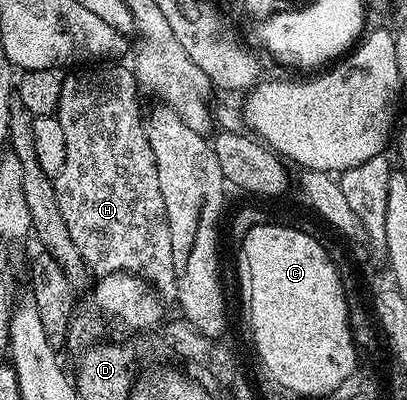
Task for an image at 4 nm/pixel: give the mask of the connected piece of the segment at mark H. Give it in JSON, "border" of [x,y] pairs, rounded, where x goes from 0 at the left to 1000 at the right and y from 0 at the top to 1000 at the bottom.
{"border":[[[295,155],[226,160],[184,173],[187,180],[170,178],[157,193],[150,250],[133,288],[152,310],[162,350],[162,410],[145,415],[133,435],[138,508],[219,688],[312,680],[351,695],[396,738],[420,738],[432,723],[432,683],[423,668],[408,500],[398,500],[398,470],[388,470],[388,420],[354,328],[332,178],[300,163]]]}

